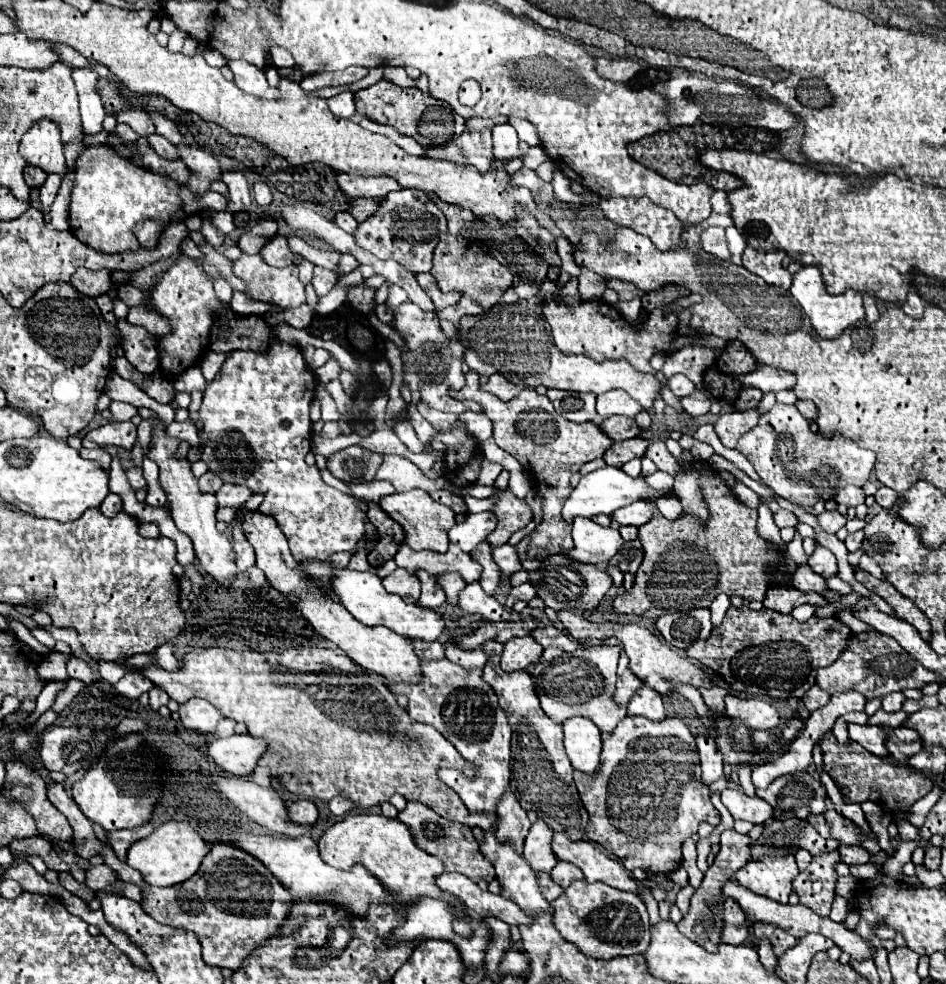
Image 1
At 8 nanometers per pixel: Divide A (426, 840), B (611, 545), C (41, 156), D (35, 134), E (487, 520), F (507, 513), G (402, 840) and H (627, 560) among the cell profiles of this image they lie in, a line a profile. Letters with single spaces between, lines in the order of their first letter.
A
B
C D
E
F
G
H

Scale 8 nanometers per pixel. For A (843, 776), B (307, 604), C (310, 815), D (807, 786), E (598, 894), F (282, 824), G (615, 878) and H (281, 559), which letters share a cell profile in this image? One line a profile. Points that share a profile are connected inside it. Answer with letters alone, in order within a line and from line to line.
A
B H
C
D
E
F
G

